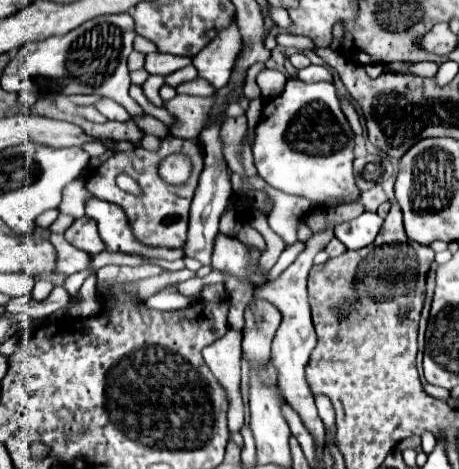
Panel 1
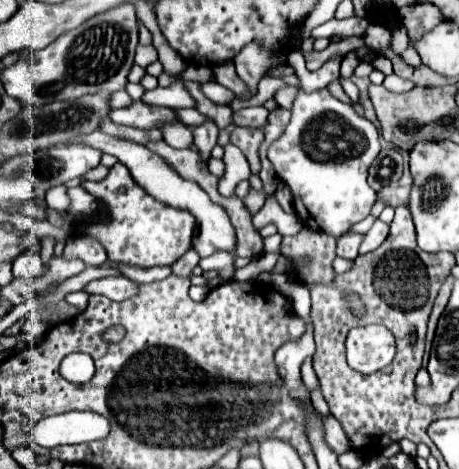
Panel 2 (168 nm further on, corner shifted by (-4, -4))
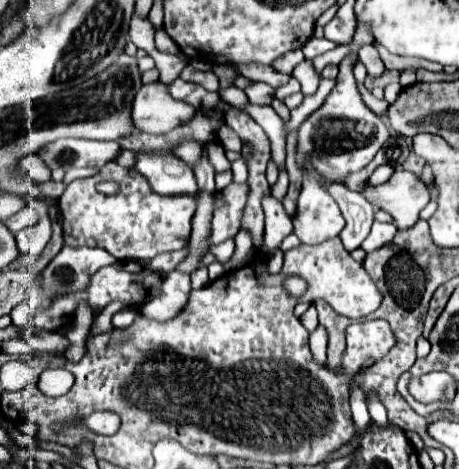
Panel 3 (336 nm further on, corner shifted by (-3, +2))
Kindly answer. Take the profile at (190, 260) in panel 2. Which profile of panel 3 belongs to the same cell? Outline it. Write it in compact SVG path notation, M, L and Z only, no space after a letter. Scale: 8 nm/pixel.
M171 270L163 276L161 294L141 306L143 314L157 320L173 318L187 302L191 290L191 276L179 270Z

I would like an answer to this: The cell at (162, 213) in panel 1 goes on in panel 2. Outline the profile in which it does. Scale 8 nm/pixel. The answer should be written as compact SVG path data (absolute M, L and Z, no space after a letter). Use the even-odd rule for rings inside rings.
M114 164L106 180L102 182L82 182L82 188L104 204L104 208L108 210L108 218L104 222L82 221L77 227L78 232L82 236L98 240L104 246L108 260L136 268L152 268L172 266L180 256L188 252L188 244L192 242L196 226L194 216L186 210L170 208L156 202L132 180L124 164ZM120 186L126 188L124 194L118 194Z

